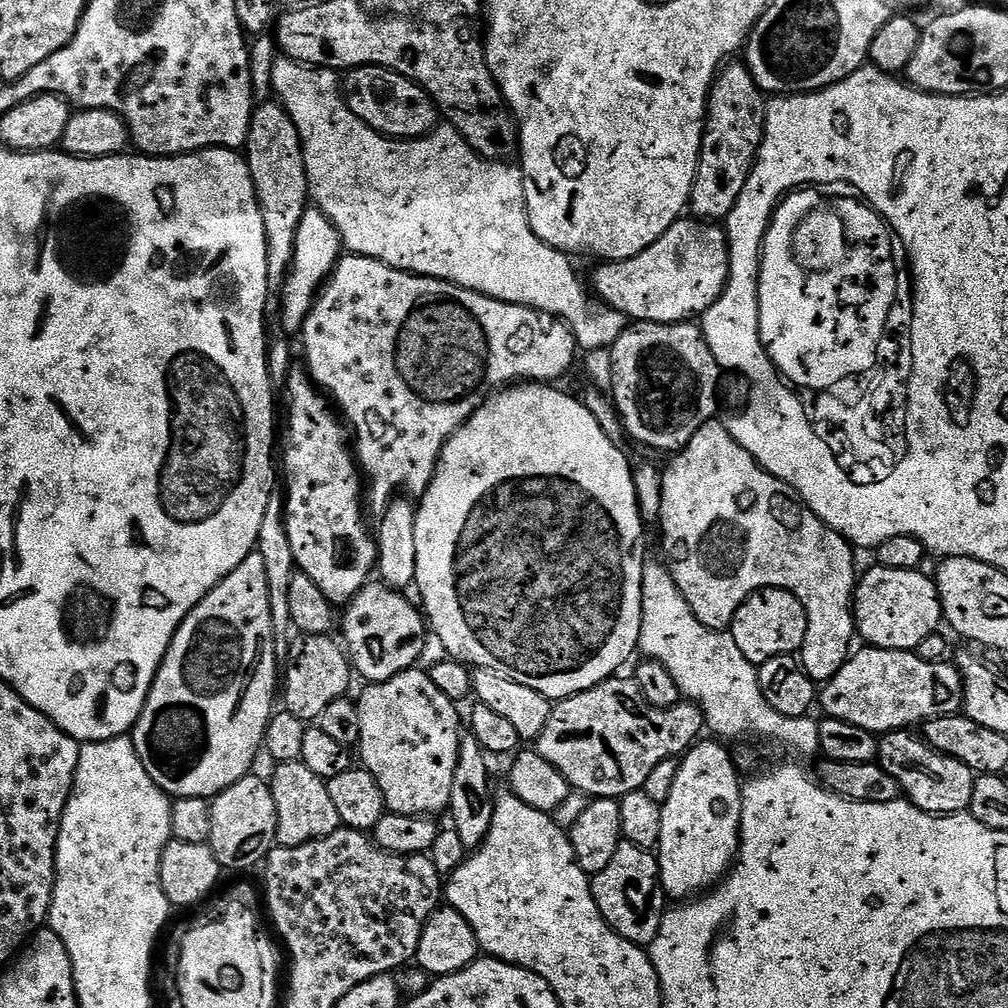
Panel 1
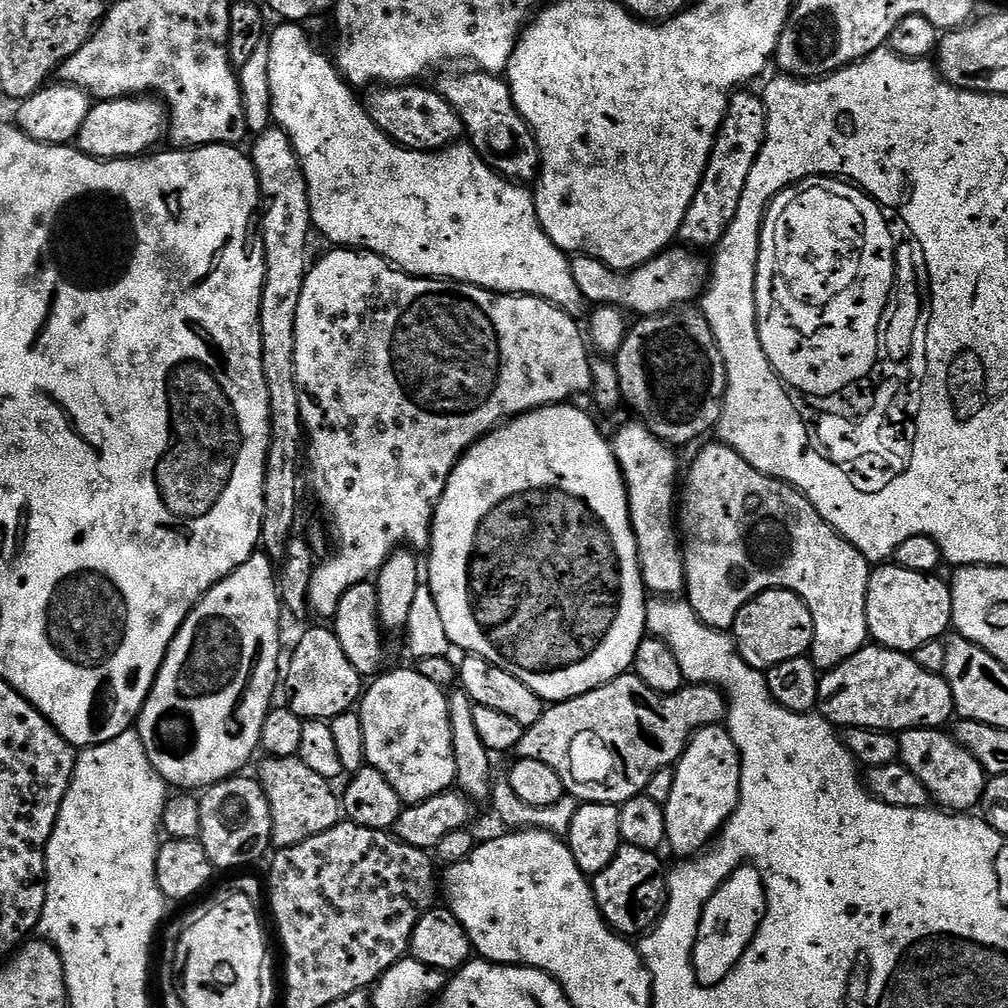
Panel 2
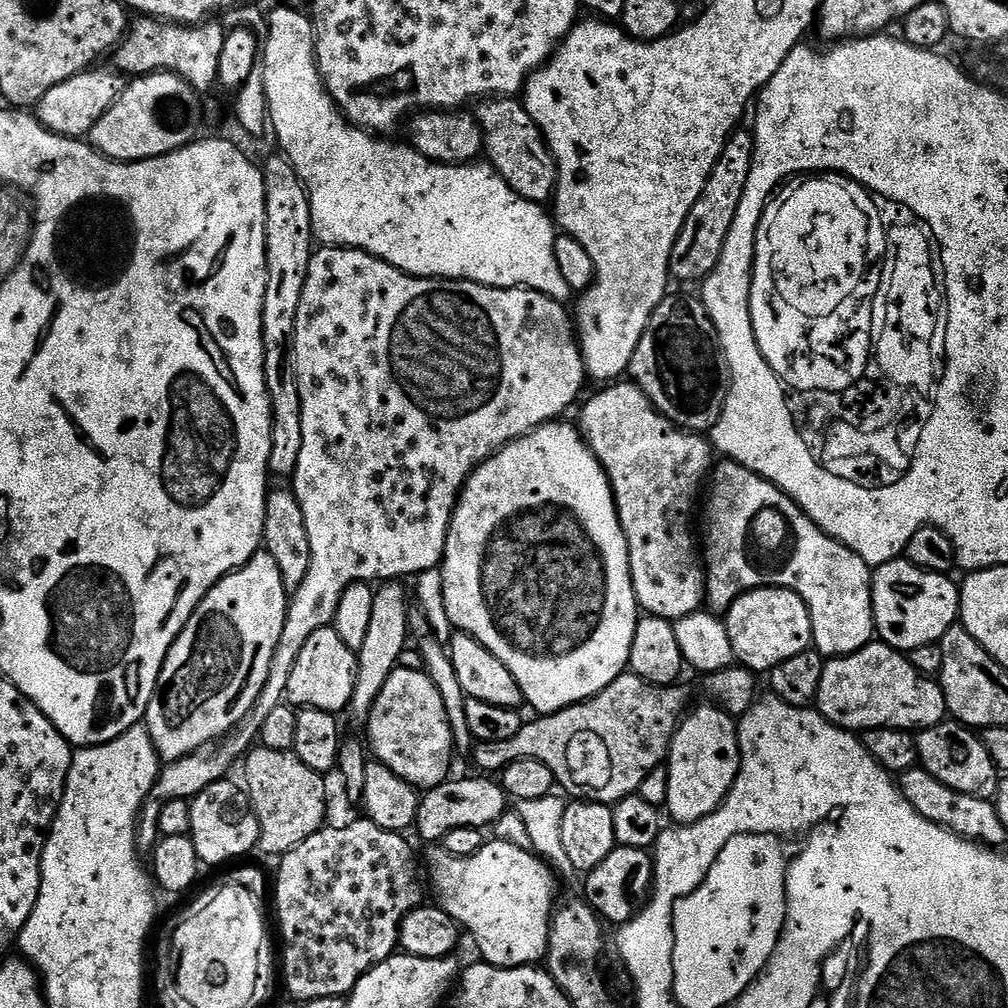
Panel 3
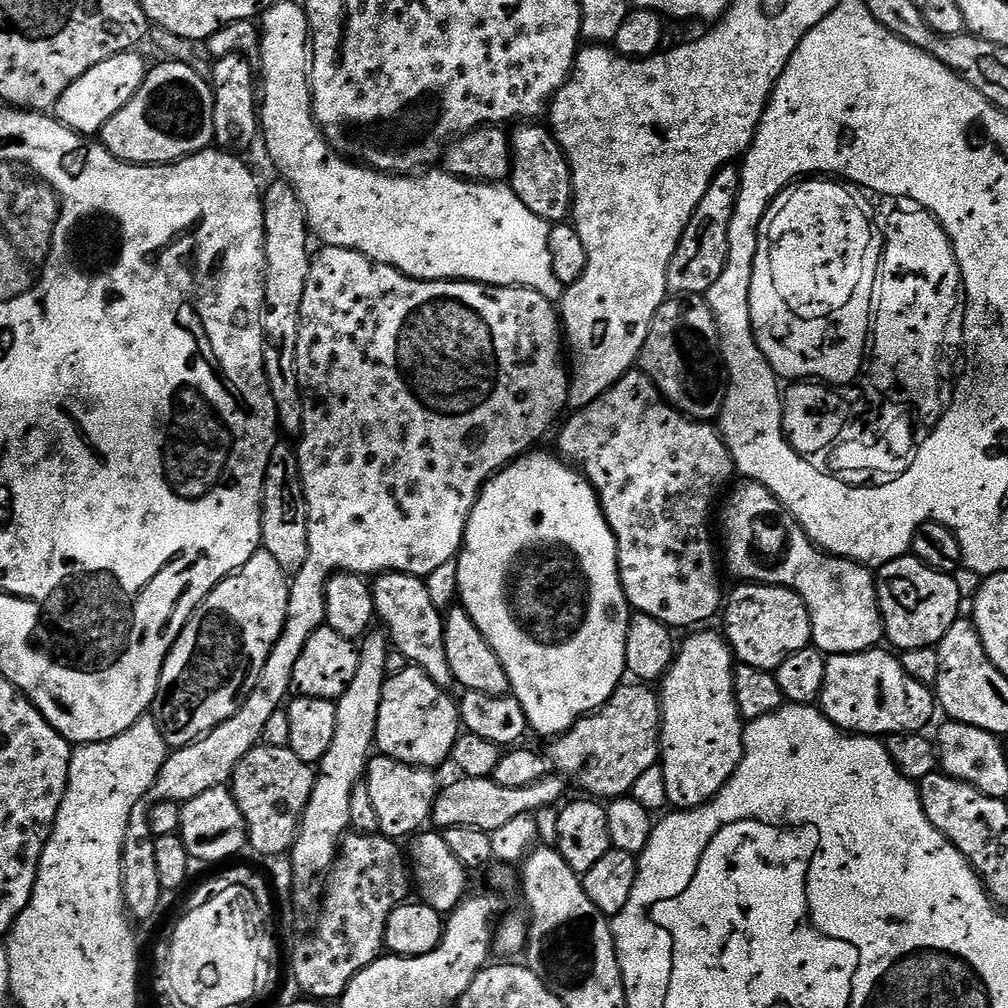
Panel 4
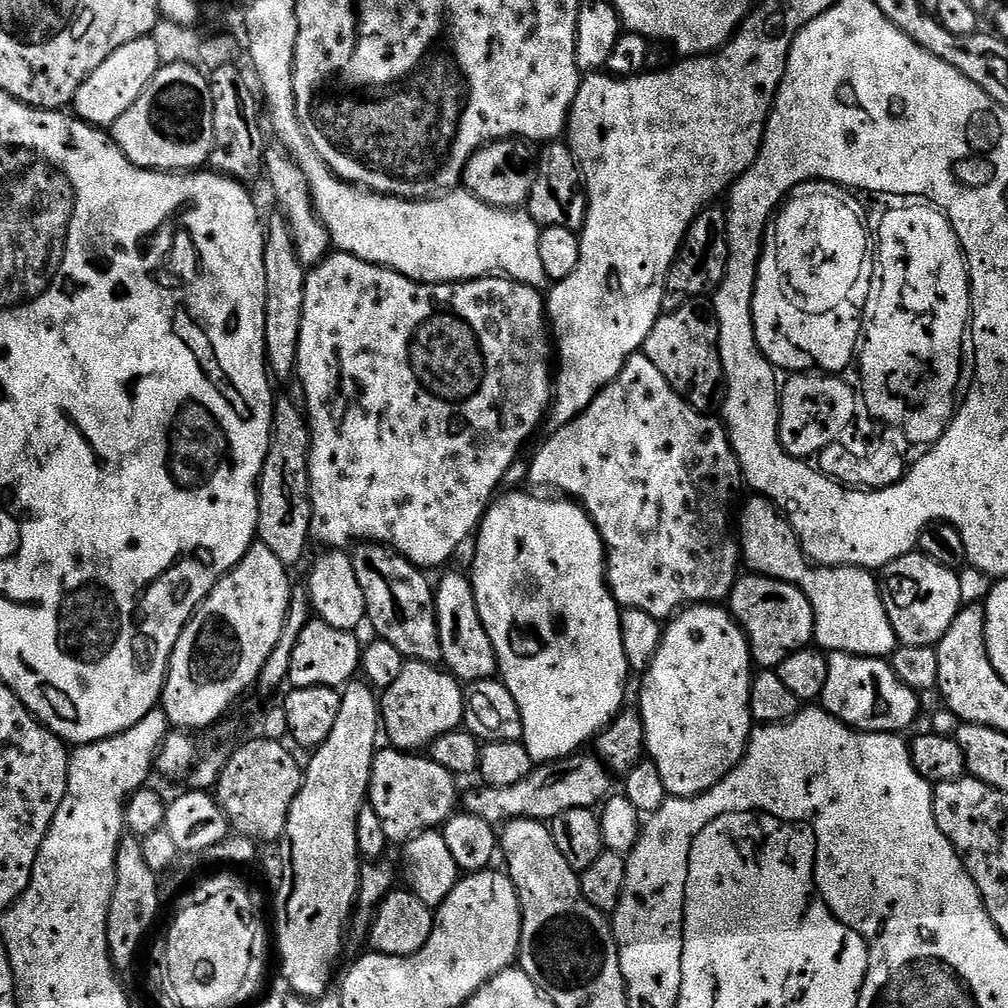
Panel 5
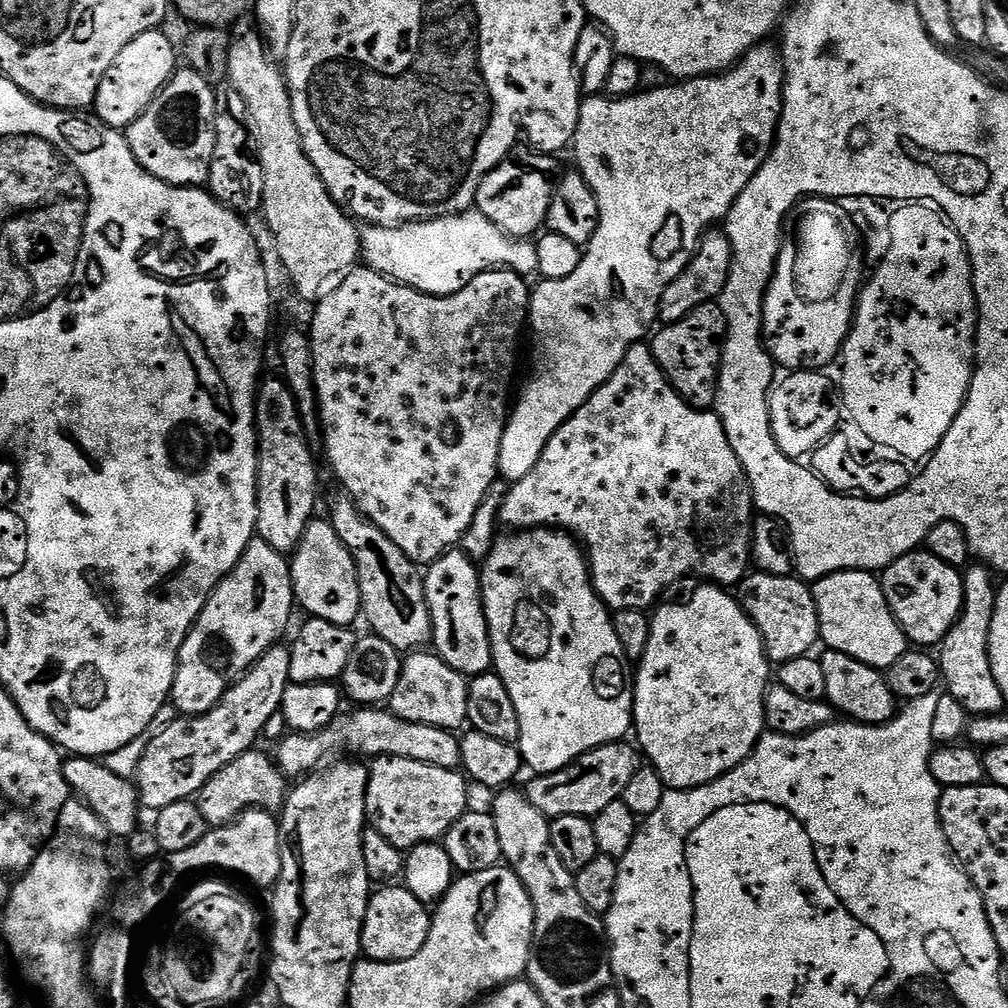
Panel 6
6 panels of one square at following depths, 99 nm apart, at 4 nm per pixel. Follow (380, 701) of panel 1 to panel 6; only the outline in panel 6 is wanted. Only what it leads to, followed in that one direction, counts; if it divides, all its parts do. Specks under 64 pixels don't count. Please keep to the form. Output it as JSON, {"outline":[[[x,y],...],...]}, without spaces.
{"outline":[[[417,650],[403,657],[401,676],[386,704],[395,716],[406,722],[460,730],[468,719],[468,685],[469,681],[435,651]]]}

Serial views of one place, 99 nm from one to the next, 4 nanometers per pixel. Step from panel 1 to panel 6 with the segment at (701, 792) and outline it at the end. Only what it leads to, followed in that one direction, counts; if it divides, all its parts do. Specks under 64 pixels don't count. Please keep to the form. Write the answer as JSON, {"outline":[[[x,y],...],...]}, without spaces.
{"outline":[[[704,582],[699,586],[701,588],[685,604],[661,603],[651,613],[650,642],[646,646],[646,654],[638,662],[637,668],[640,669],[637,672],[635,669],[634,672],[634,695],[632,697],[634,736],[640,739],[641,745],[639,744],[639,747],[646,757],[647,763],[655,768],[658,775],[663,778],[664,787],[668,790],[687,790],[714,782],[718,777],[727,774],[732,768],[738,767],[752,753],[752,749],[755,748],[760,737],[765,735],[766,732],[764,726],[764,699],[768,693],[770,683],[770,661],[764,649],[762,634],[756,629],[749,616],[745,614],[739,599],[733,593],[732,596],[728,593],[731,591],[711,582]]]}

